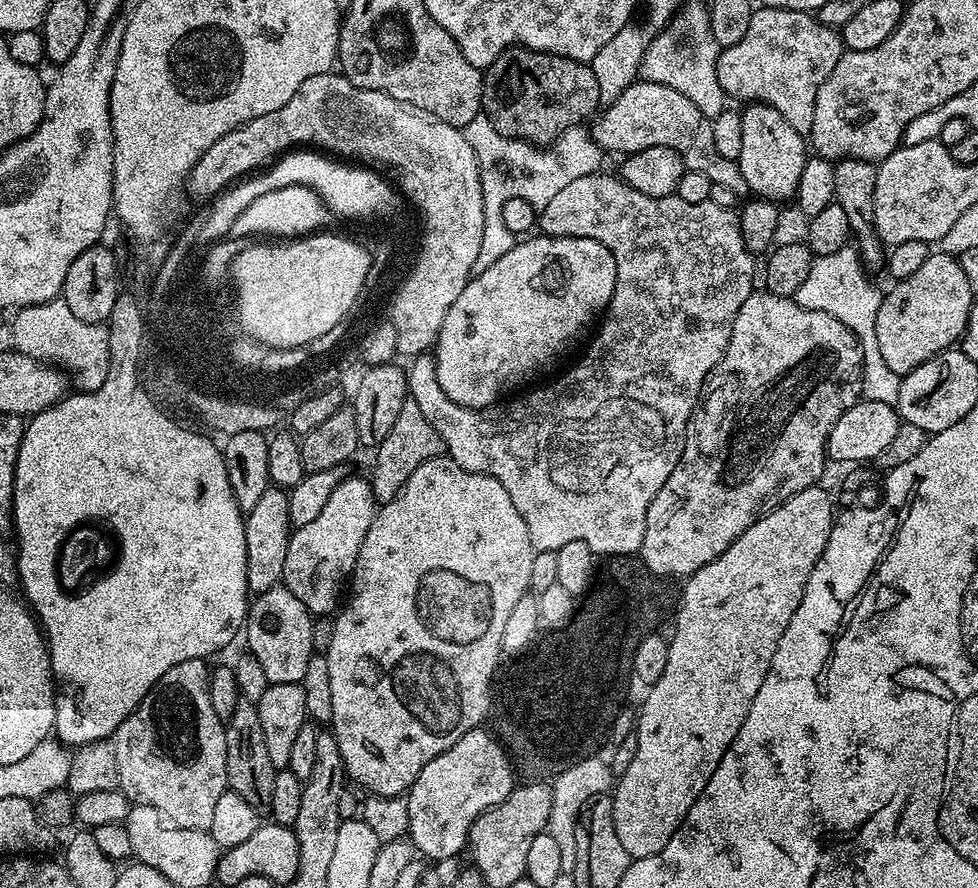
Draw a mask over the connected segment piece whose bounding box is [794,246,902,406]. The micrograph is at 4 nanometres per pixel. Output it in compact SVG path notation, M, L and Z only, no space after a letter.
M849 246L834 254L826 254L813 259L810 274L806 274L806 282L798 286L794 299L806 310L818 310L822 314L830 314L842 322L858 338L860 349L864 355L864 391L863 399L874 402L886 402L895 405L898 402L898 390L902 379L882 358L882 350L878 350L878 334L876 319L878 306L882 299L881 289L872 285L869 269L860 258L859 251Z

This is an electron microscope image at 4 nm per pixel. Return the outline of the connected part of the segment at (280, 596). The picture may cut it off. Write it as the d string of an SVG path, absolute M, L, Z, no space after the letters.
M283 586L268 589L251 601L246 621L247 651L254 658L258 658L269 684L299 684L303 681L306 666L314 655L311 648L313 621L314 617L306 610L306 606L302 606L302 602L298 602L298 598L294 598L294 594L290 594L290 590Z

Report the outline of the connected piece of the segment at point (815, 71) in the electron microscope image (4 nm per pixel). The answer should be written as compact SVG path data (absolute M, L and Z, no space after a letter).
M760 6L753 11L745 37L725 47L716 59L718 82L725 97L769 104L800 136L808 138L814 126L818 90L845 51L841 33L822 26L812 12Z

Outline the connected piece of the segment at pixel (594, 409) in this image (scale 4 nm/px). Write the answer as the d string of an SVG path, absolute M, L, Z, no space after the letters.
M604 175L577 178L575 182L568 183L564 189L558 190L558 194L550 198L550 202L543 204L538 212L538 228L543 235L594 238L594 242L602 242L602 246L606 246L606 250L614 254L616 285L612 300L599 321L600 329L598 329L599 324L595 329L596 337L589 342L584 357L573 368L566 369L557 380L552 380L541 388L533 387L528 390L533 392L525 391L520 394L525 396L517 395L512 398L517 400L509 399L504 402L509 404L501 403L490 408L463 408L458 406L458 402L450 402L450 398L446 398L446 394L442 392L442 386L438 386L436 362L431 355L415 357L409 363L412 365L407 365L406 368L409 397L414 402L418 402L418 410L422 410L426 422L430 422L434 430L438 430L444 443L444 452L451 456L454 462L458 462L458 466L471 472L486 474L490 478L498 478L498 482L502 482L506 494L510 494L510 502L514 502L518 514L522 514L522 522L526 522L526 530L530 530L530 542L536 552L556 552L562 546L566 546L566 542L586 542L586 546L590 546L592 552L601 556L631 557L639 553L642 538L646 534L646 514L650 510L650 502L654 502L658 490L666 486L666 478L674 474L674 466L678 466L682 458L684 432L688 429L688 419L700 402L708 377L726 354L726 346L734 330L734 318L738 318L738 310L742 310L742 302L746 302L746 298L750 298L750 294L754 291L755 284L752 283L755 280L757 283L758 280L757 261L752 253L746 250L746 242L742 242L740 218L733 209L716 206L710 200L697 204L694 202L680 204L682 198L675 194L650 198L646 194L638 194L638 190L634 190L615 175L612 175L613 177Z

